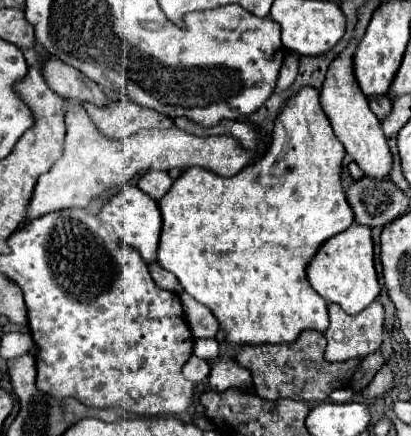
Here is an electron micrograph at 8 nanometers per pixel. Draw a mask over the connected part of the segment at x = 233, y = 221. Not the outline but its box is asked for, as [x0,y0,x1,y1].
[157,87,353,343]

